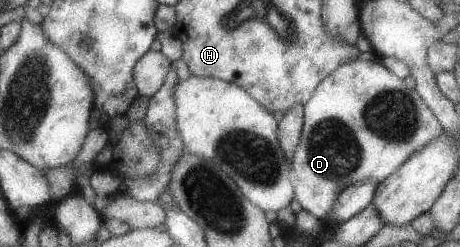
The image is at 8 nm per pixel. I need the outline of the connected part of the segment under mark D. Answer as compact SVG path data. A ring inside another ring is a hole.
M356 59L343 63L318 84L312 99L303 105L301 138L298 149L296 149L294 157L291 159L295 198L299 201L302 208L309 211L312 215L315 215L316 218L324 222L330 222L330 208L334 205L336 198L345 187L348 187L350 184L366 182L367 180L372 180L376 184L382 183L384 179L388 178L391 173L394 173L394 171L404 164L414 152L420 151L426 144L436 140L443 132L444 128L442 124L438 121L434 112L428 107L428 104L422 99L422 96L415 89L406 88L404 79L398 77L393 71L388 70L381 61Z

